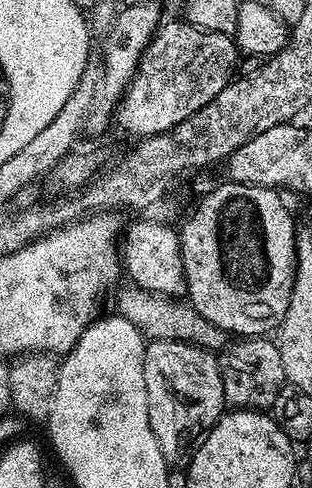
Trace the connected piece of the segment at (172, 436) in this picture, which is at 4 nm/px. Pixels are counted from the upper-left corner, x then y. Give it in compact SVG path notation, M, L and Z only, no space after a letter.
M149 341L144 347L144 375L146 376L146 400L150 428L154 428L154 436L158 440L158 448L162 448L162 456L169 467L187 468L196 455L196 449L204 442L206 435L216 426L226 410L224 393L222 392L222 372L217 355L200 346L192 346L189 342Z

